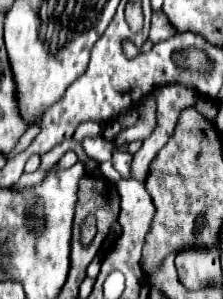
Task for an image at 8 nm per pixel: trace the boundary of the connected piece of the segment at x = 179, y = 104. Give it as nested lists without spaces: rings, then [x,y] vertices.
[[[166,85],[156,91],[156,103],[158,103],[158,125],[154,133],[142,143],[140,151],[134,153],[132,179],[146,179],[152,159],[156,157],[160,147],[164,147],[164,143],[170,139],[176,121],[180,117],[180,111],[196,103],[196,91],[184,85]]]

